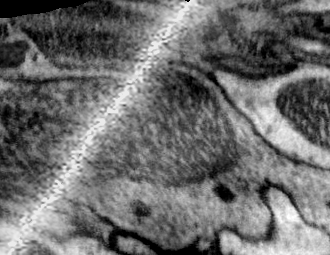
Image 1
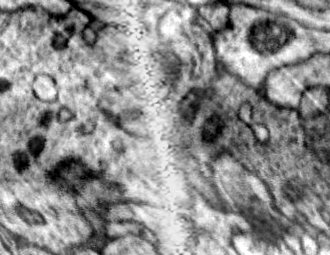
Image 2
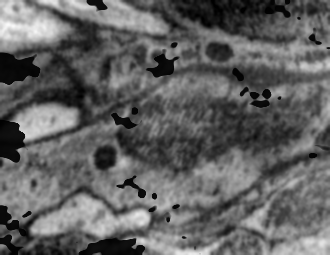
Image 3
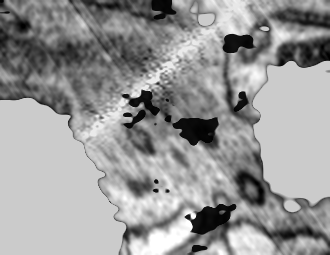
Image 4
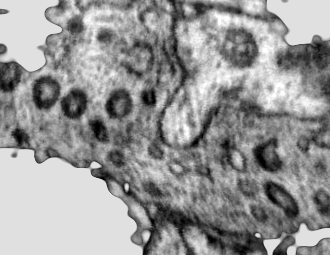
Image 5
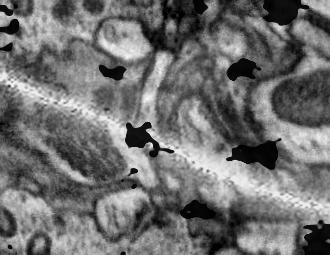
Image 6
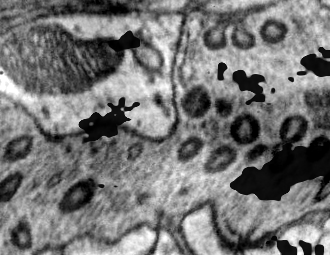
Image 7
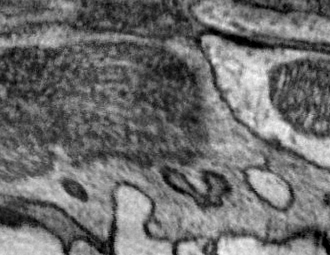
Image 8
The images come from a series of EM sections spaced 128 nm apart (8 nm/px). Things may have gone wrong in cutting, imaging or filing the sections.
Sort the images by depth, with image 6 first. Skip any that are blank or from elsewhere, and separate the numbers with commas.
6, 2, 5, 7, 4, 8, 1, 3

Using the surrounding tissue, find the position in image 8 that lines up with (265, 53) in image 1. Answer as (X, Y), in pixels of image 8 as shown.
(260, 44)

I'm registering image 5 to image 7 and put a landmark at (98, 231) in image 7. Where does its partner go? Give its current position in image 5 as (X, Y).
(232, 240)

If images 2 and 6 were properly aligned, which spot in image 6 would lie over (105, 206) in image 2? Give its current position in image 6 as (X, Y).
(91, 158)

